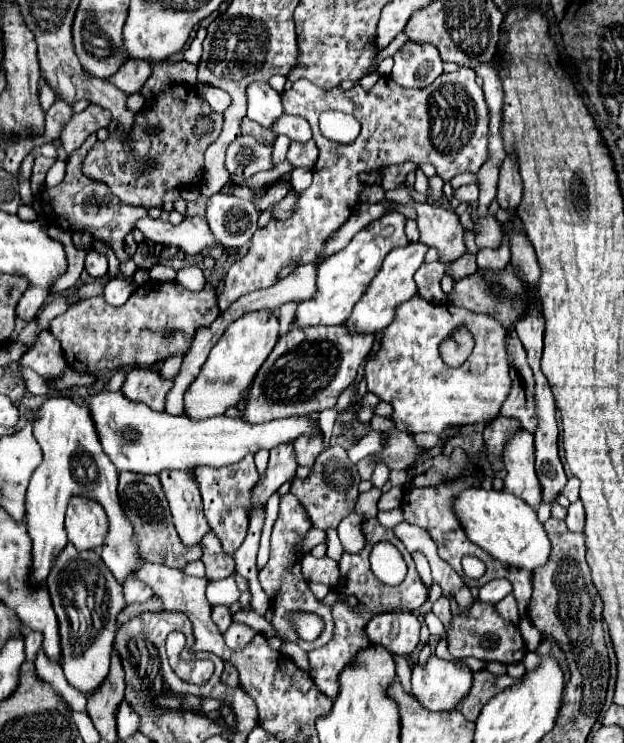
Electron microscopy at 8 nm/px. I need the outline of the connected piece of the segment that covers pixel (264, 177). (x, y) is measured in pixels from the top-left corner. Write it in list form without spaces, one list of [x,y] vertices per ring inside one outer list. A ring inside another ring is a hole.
[[[284,161],[273,170],[256,173],[246,182],[246,186],[263,187],[265,184],[270,185],[278,181],[288,171],[290,171],[290,165],[288,165],[288,161]]]

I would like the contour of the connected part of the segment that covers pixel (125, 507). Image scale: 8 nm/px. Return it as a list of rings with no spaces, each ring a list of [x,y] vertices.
[[[120,473],[118,483],[118,497],[124,515],[134,527],[134,539],[138,543],[138,555],[142,559],[148,559],[152,563],[164,563],[168,567],[182,569],[188,561],[200,559],[202,551],[200,545],[186,547],[176,533],[172,521],[170,521],[170,507],[164,497],[164,491],[160,487],[160,481],[156,475],[142,475],[142,473]]]

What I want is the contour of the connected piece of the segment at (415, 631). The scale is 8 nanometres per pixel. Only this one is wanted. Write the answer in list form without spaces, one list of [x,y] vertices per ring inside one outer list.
[[[380,613],[366,625],[366,635],[374,643],[382,643],[396,655],[410,655],[418,645],[420,621],[412,613]]]

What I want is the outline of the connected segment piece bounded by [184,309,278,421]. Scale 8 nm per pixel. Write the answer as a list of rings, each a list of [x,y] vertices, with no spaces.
[[[270,309],[252,311],[228,325],[224,335],[212,347],[198,377],[184,393],[184,415],[192,421],[202,421],[214,415],[224,415],[226,409],[236,407],[248,393],[258,369],[272,353],[278,339],[278,319]]]

